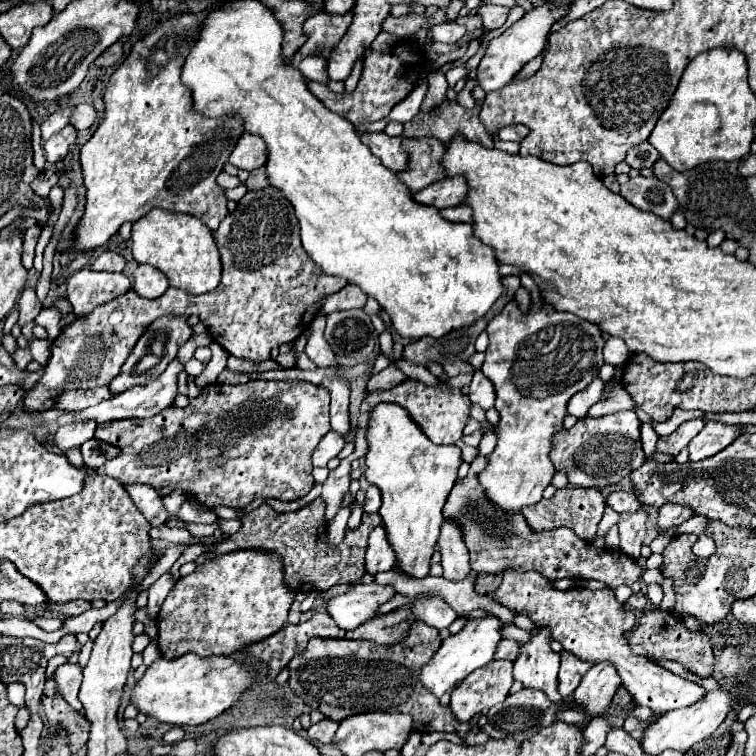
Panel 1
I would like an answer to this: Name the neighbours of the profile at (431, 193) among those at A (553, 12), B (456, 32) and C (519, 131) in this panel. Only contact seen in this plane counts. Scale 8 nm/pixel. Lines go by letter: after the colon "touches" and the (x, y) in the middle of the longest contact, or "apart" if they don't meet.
A: apart
B: apart
C: apart

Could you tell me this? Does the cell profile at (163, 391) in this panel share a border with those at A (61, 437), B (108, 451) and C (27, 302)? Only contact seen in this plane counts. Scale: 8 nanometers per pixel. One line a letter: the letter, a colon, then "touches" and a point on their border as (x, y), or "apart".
A: touches (79, 420)
B: apart
C: apart

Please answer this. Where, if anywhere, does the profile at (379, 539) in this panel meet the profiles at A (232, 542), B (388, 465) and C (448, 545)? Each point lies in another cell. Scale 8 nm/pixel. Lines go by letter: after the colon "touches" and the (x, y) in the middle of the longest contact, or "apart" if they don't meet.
A: touches (367, 547)
B: touches (389, 543)
C: apart

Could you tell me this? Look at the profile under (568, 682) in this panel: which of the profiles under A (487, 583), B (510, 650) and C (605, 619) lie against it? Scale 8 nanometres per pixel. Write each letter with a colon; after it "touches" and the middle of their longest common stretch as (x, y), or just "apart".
A: apart
B: apart
C: touches (578, 656)

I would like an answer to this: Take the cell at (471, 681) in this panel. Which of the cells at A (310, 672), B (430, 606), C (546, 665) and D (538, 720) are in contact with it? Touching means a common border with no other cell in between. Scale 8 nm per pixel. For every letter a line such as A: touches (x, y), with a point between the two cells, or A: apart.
A: touches (455, 716)
B: apart
C: touches (512, 671)
D: touches (500, 702)

